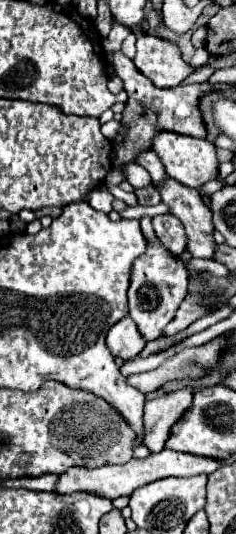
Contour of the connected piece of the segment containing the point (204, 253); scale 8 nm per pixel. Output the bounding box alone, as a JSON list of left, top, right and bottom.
[154,177,216,259]

